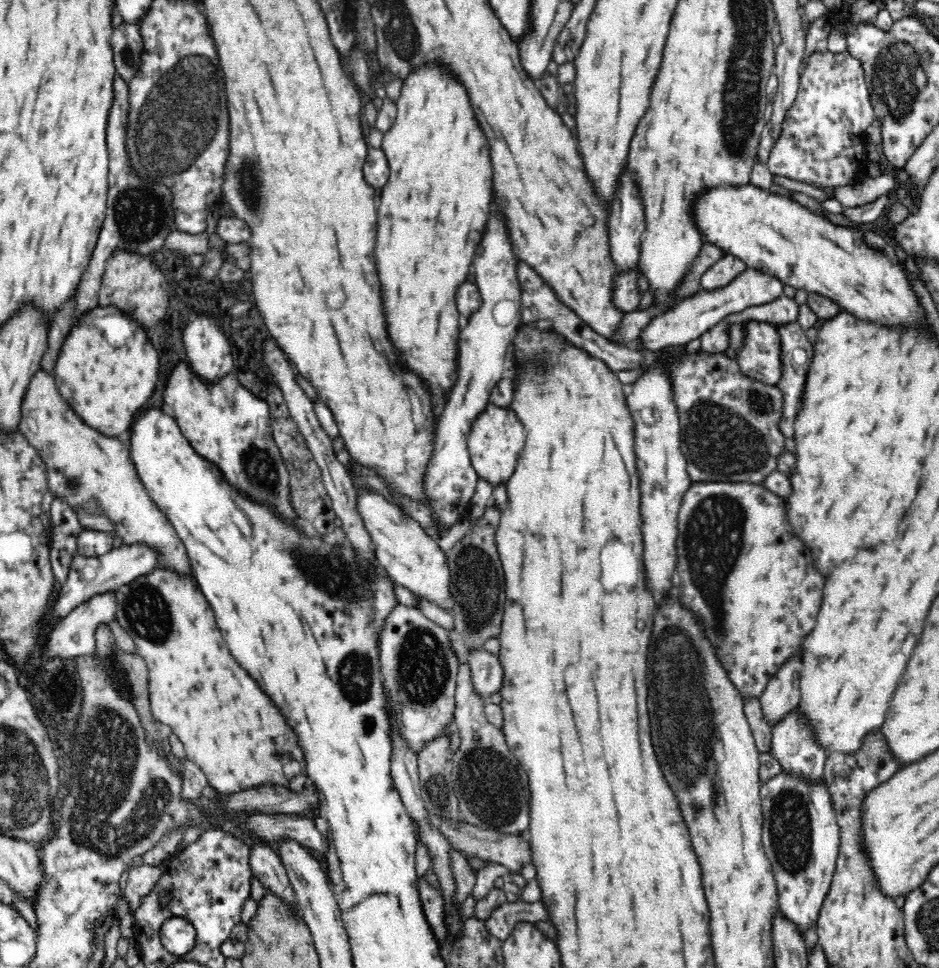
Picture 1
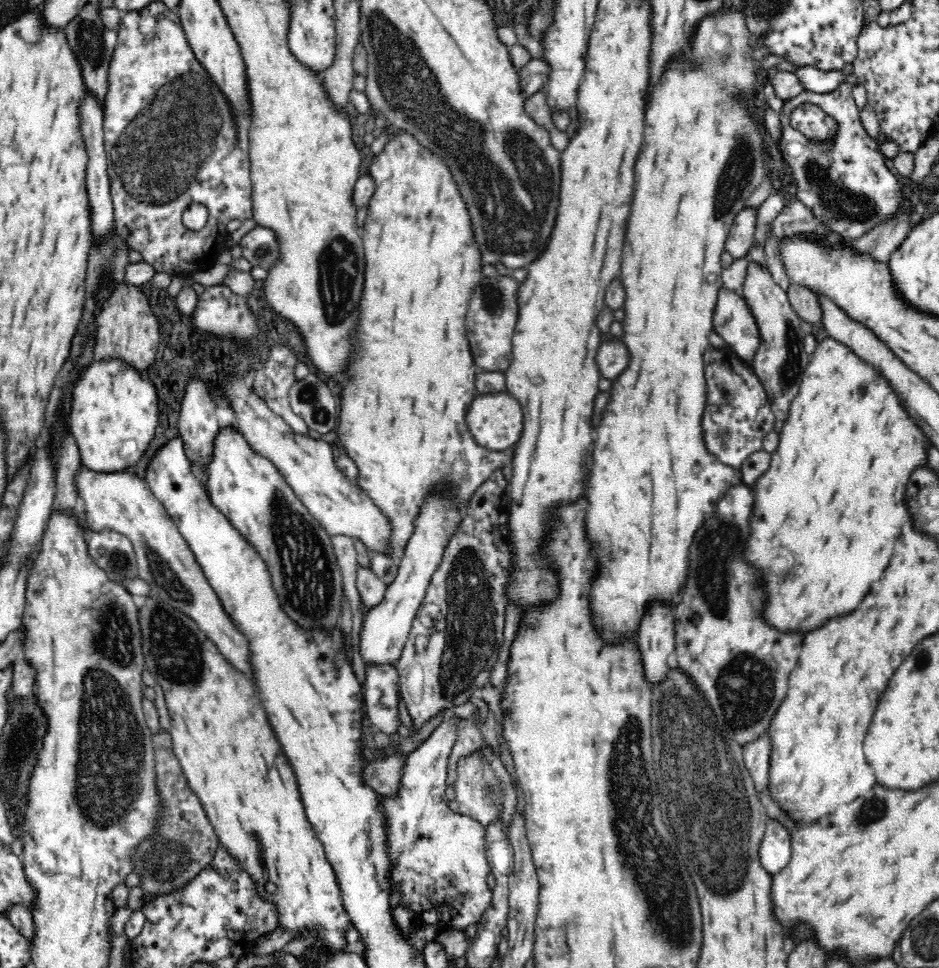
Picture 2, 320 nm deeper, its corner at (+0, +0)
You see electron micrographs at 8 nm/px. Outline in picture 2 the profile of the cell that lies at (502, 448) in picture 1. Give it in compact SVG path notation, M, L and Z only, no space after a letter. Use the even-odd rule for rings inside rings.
M506 391L475 396L468 407L466 418L474 440L488 450L503 451L520 440L523 430L522 409L520 403Z

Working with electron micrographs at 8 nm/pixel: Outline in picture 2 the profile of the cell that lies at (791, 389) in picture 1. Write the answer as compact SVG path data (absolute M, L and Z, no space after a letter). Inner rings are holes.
M749 259L740 295L749 306L760 331L760 344L749 363L750 368L763 385L775 418L784 421L793 398L798 395L804 370L808 366L809 355L804 351L804 338L807 334L801 328L801 319L787 299L787 292L776 284L766 265Z

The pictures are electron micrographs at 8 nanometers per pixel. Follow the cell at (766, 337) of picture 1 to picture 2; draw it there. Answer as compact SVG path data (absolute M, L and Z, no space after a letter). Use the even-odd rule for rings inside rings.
M723 287L717 296L713 315L713 331L747 363L760 344L760 331L749 306L740 293Z

